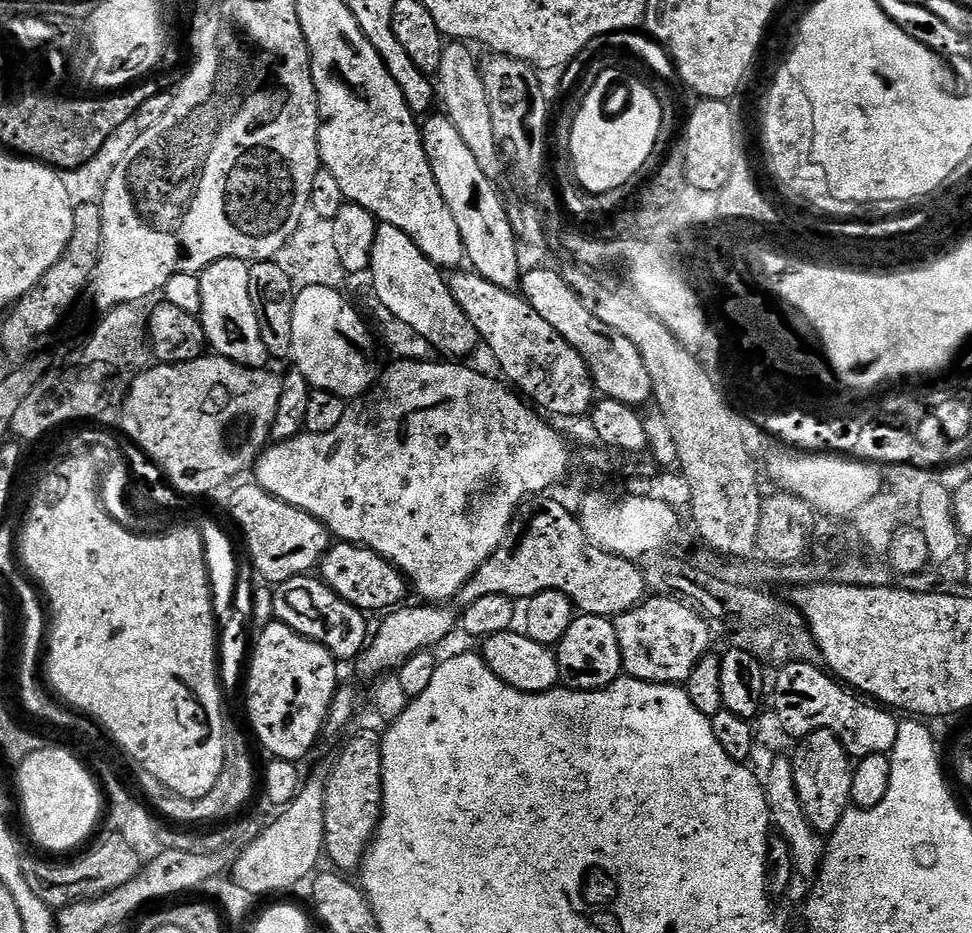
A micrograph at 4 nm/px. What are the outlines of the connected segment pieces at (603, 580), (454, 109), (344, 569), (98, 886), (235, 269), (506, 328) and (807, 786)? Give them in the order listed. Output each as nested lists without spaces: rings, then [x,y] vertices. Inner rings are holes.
[[[536,498],[531,501],[533,504],[528,516],[521,515],[513,523],[503,544],[500,544],[492,557],[466,581],[458,597],[461,605],[478,602],[478,598],[486,598],[486,594],[502,594],[512,597],[517,602],[524,602],[543,592],[555,591],[567,595],[583,615],[615,618],[630,611],[645,599],[647,592],[644,591],[649,591],[650,585],[642,568],[640,572],[639,563],[630,561],[625,556],[604,552],[598,546],[594,546],[586,538],[573,509],[571,512],[566,505],[559,504],[556,500],[544,499],[548,498]]]
[[[464,42],[445,43],[438,77],[438,100],[439,103],[440,100],[444,103],[443,115],[448,116],[450,122],[454,122],[458,134],[462,134],[462,142],[466,142],[466,146],[478,161],[478,166],[482,166],[482,174],[496,182],[503,174],[504,166],[506,168],[506,160],[500,151],[500,145],[496,142],[482,64],[479,59],[476,61],[476,56],[471,50],[473,51]]]
[[[333,543],[319,562],[318,576],[330,586],[330,590],[334,590],[334,594],[338,594],[343,600],[350,602],[350,606],[365,614],[384,614],[405,603],[404,573],[397,570],[388,560],[382,559],[374,550],[365,548],[363,544]]]
[[[121,834],[104,836],[85,856],[77,858],[73,864],[47,864],[44,860],[22,859],[22,870],[26,882],[30,882],[30,890],[46,902],[53,910],[65,908],[68,904],[77,904],[79,900],[93,900],[99,896],[118,890],[118,886],[126,886],[142,870],[141,858],[134,852]]]
[[[226,258],[206,266],[199,273],[202,286],[202,310],[200,324],[217,354],[247,368],[258,369],[269,365],[270,357],[258,330],[258,314],[254,314],[254,302],[250,302],[250,267],[245,261]]]
[[[474,270],[464,271],[453,271],[447,277],[448,288],[474,326],[477,337],[492,347],[492,356],[504,371],[503,379],[517,389],[524,388],[523,395],[545,413],[580,416],[585,411],[585,415],[594,404],[594,385],[588,367],[572,350],[572,344],[566,342],[566,338],[562,338],[562,334],[558,334],[523,295],[516,293],[515,296],[512,288],[498,286]]]
[[[818,730],[799,741],[796,753],[790,759],[794,766],[794,786],[798,786],[798,798],[802,802],[802,810],[806,810],[806,818],[820,831],[830,834],[842,822],[844,813],[852,804],[850,782],[852,781],[853,761],[844,749],[841,737],[830,730]]]

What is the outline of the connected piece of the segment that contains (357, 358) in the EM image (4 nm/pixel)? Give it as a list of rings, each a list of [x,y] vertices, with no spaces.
[[[310,286],[296,292],[292,311],[293,346],[290,355],[295,371],[303,374],[309,385],[330,390],[349,402],[372,391],[377,379],[376,344],[364,320],[352,309],[343,291],[326,286]]]

